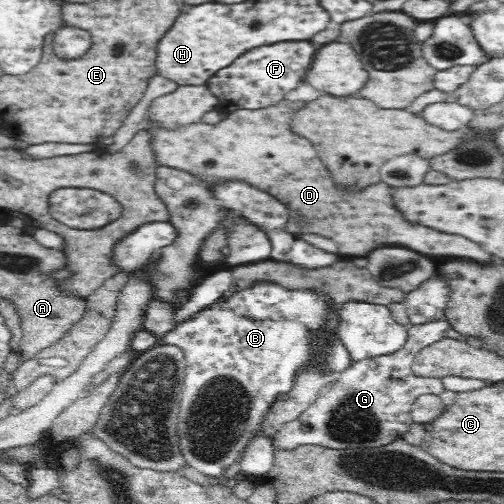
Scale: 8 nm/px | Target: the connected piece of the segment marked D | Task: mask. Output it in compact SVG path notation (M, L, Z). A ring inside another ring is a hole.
M284 100L258 110L237 109L210 124L198 122L176 130L149 126L146 133L150 134L150 143L154 147L154 155L158 156L159 165L193 174L210 192L216 184L230 180L258 188L264 194L274 196L290 210L284 232L328 236L338 244L341 255L354 256L356 252L356 256L364 256L376 248L402 246L428 256L462 256L488 263L486 260L490 260L492 255L486 254L476 242L464 236L434 232L430 228L414 228L412 224L400 220L390 204L393 190L384 183L370 185L364 190L354 190L356 187L352 185L338 185L330 169L318 158L310 140L290 130L294 114L304 106L304 100L292 104ZM280 136L282 140L286 138L286 142L280 142Z

